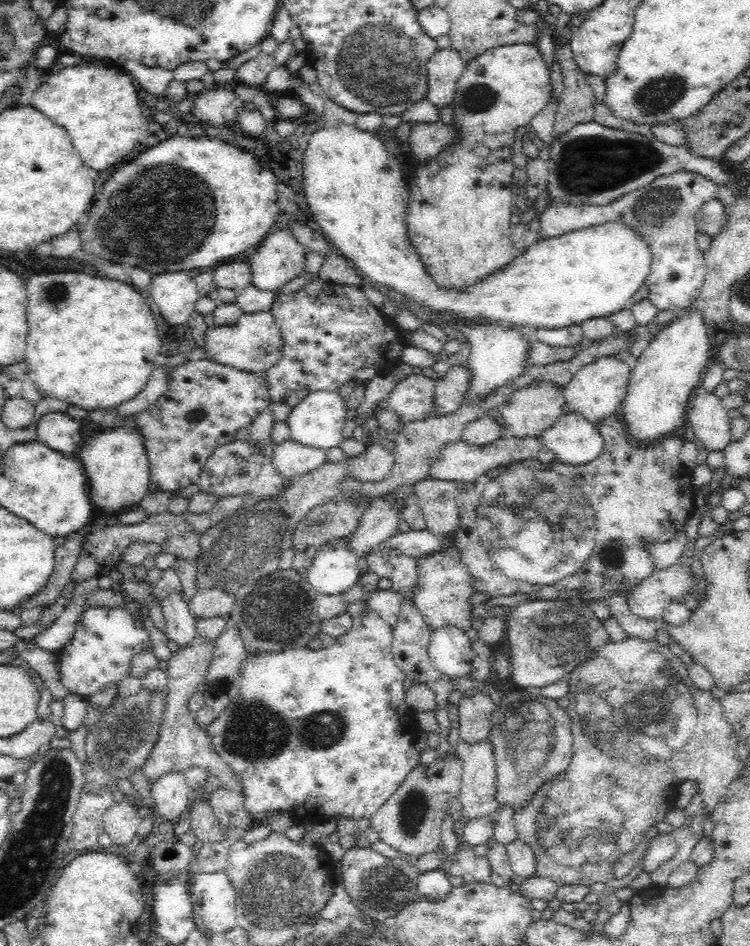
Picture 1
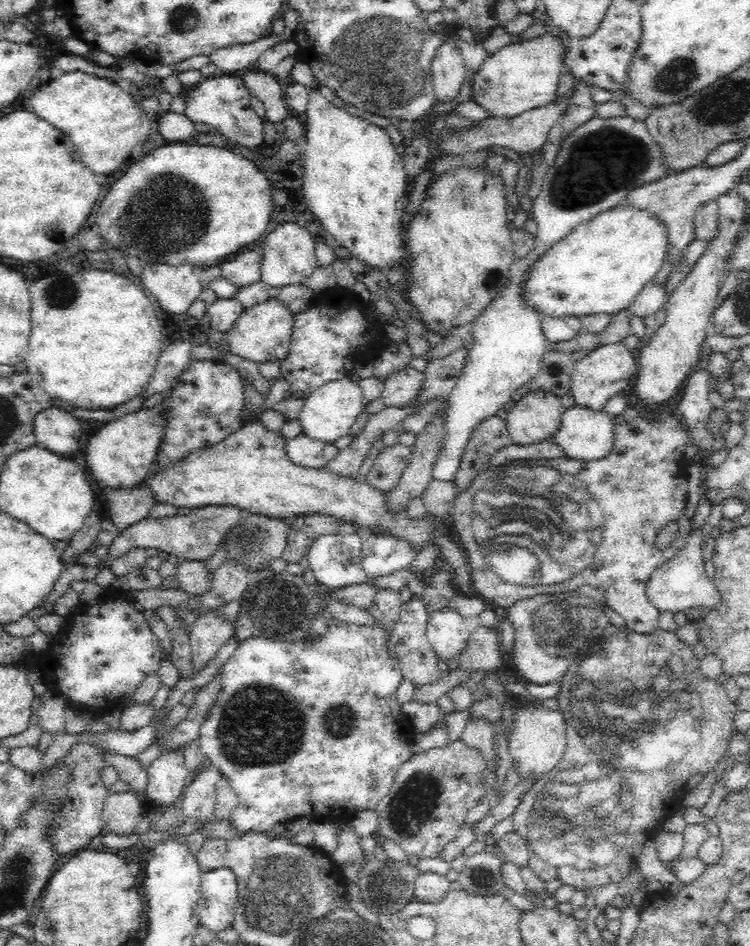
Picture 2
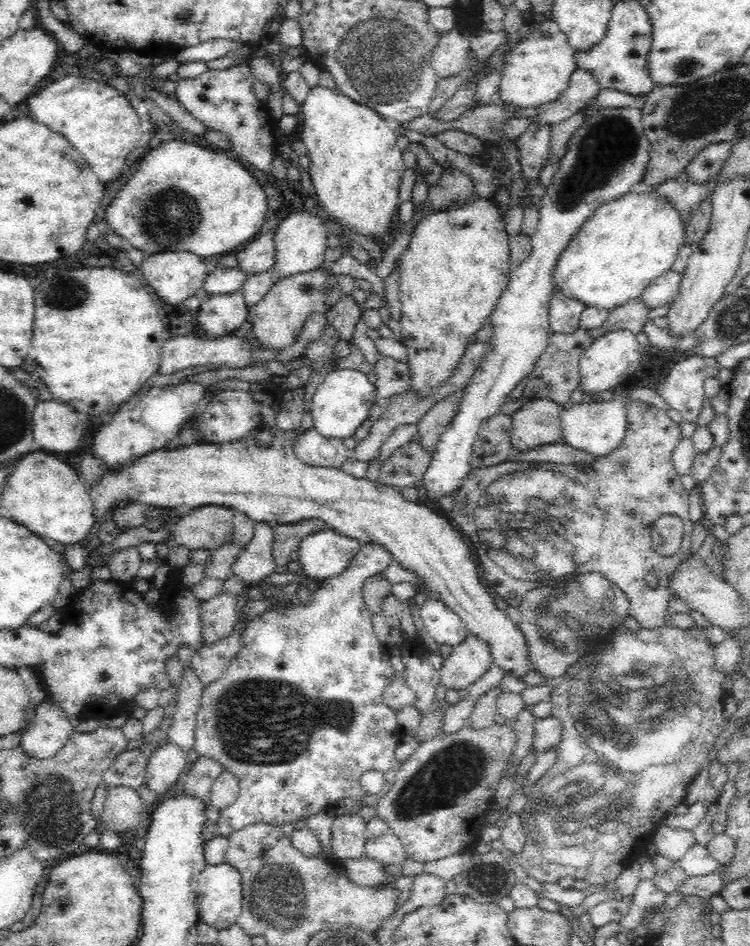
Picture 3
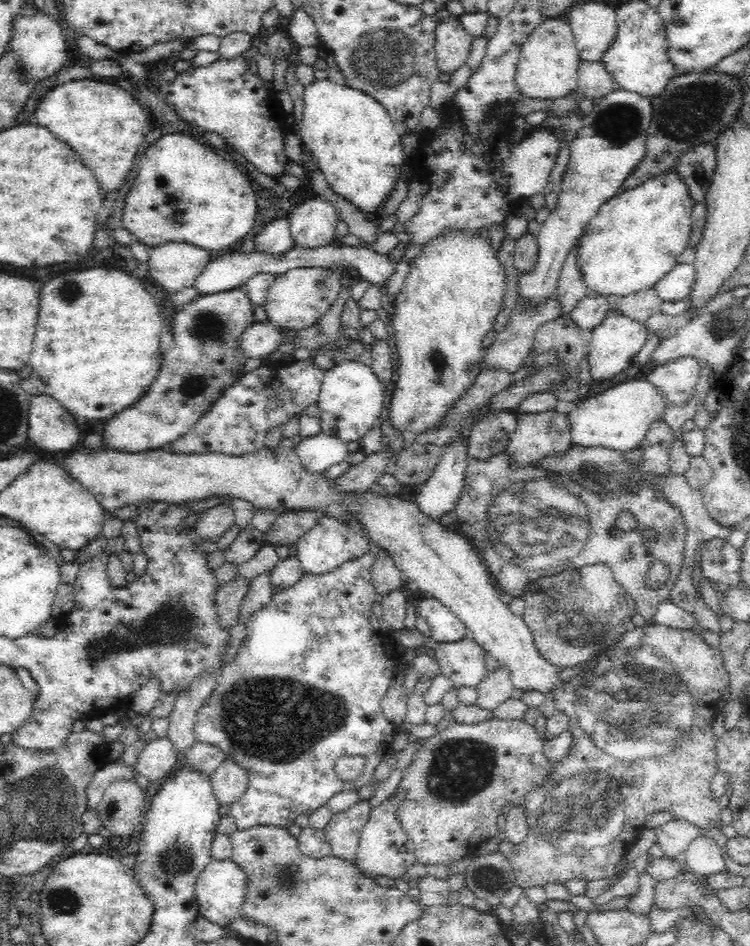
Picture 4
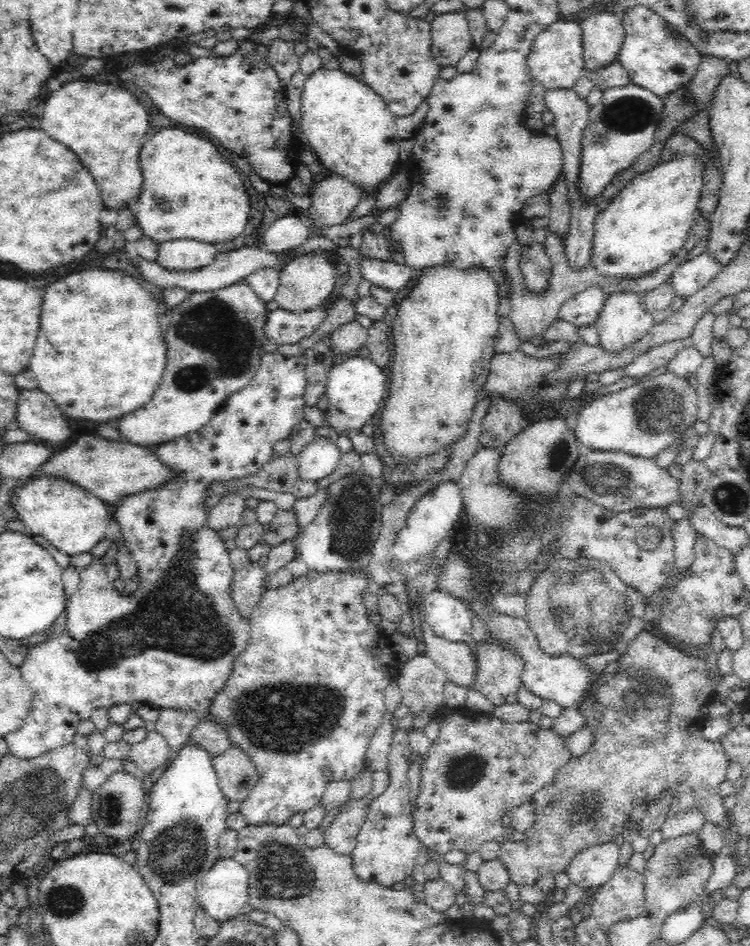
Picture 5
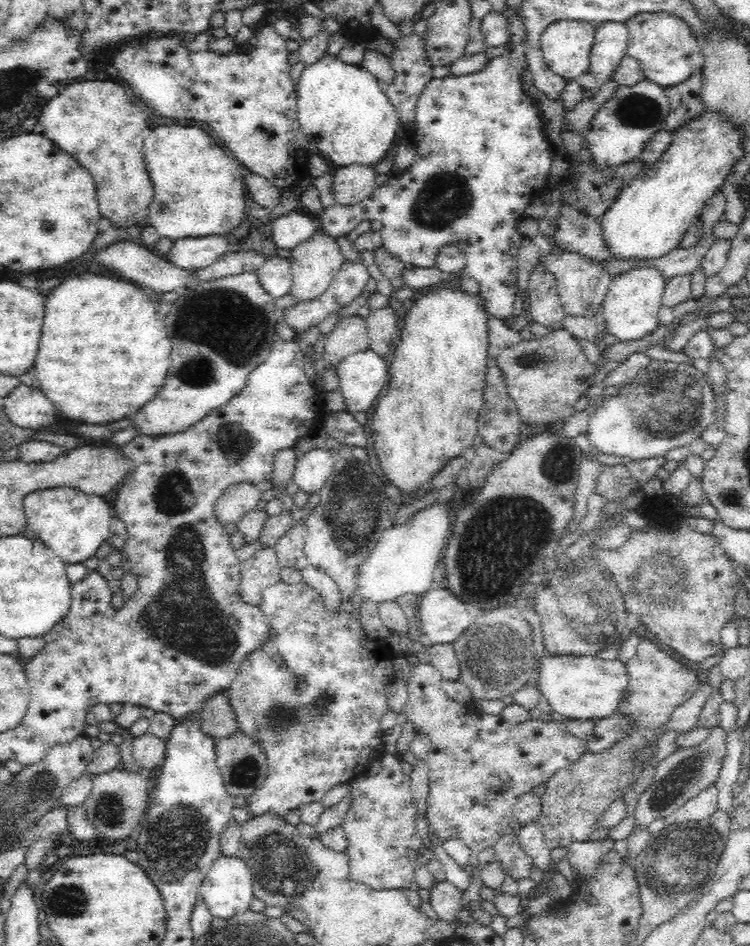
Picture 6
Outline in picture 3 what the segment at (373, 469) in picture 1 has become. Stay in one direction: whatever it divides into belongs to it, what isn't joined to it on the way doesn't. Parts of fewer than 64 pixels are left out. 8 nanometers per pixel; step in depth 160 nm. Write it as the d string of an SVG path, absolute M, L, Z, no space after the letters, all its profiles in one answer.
M411 442L398 448L379 470L377 482L397 488L416 488L423 484L433 452L427 452L420 443Z

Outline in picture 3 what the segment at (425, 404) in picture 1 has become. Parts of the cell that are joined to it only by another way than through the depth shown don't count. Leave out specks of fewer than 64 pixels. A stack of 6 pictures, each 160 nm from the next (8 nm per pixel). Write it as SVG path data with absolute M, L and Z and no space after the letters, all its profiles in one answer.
M379 353L373 370L376 372L376 398L380 402L385 403L397 394L403 394L409 390L408 374L410 372L406 364Z

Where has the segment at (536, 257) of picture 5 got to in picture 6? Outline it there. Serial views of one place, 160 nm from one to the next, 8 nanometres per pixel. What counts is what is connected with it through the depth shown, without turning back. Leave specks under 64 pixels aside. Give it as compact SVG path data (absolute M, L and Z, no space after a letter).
M534 266L529 274L527 292L530 320L554 330L564 326L564 318L567 314L564 305L560 303L557 280L552 274L541 266Z

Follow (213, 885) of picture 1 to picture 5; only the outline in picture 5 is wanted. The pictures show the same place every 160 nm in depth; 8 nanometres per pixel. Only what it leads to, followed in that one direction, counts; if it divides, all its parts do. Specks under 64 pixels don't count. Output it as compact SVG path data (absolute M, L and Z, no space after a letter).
M233 858L220 859L212 869L203 877L199 886L200 908L206 911L214 921L227 922L238 916L242 907L249 903L249 873L246 868Z

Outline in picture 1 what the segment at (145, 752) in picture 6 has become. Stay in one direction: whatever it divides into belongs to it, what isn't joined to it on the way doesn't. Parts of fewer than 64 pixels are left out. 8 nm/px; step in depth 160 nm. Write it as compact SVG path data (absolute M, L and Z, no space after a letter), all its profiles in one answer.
M178 771L165 772L156 777L151 784L154 797L153 814L177 823L182 814L186 814L192 790L189 788L183 773Z

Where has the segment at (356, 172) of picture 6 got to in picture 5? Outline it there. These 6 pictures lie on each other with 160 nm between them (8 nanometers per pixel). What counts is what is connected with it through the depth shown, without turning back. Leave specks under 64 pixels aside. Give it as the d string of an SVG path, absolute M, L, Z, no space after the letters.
M335 175L320 181L311 196L311 206L303 217L309 226L332 226L344 222L364 196L364 186Z

